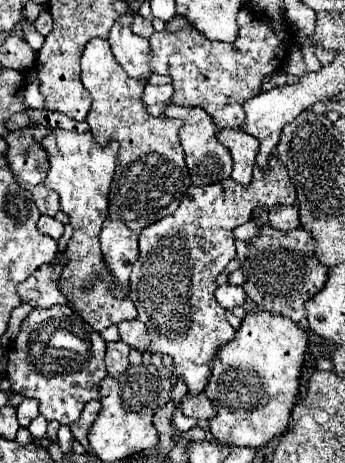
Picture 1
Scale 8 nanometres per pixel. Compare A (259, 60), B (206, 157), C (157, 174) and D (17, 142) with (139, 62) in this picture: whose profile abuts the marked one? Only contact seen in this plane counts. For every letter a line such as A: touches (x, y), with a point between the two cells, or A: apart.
A: touches (148, 57)
B: apart
C: touches (120, 65)
D: apart

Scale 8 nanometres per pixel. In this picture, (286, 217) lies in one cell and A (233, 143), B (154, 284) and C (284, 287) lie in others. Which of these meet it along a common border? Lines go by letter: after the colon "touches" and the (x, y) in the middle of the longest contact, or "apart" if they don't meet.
A: apart
B: touches (282, 204)
C: touches (280, 229)

